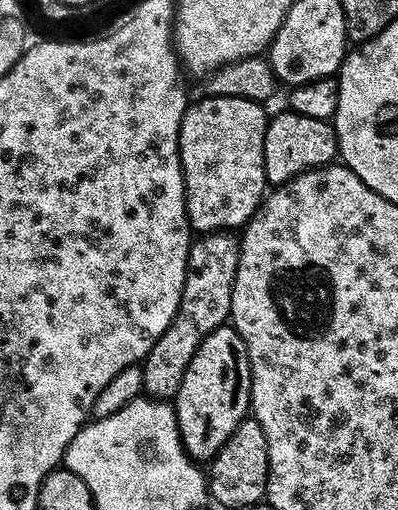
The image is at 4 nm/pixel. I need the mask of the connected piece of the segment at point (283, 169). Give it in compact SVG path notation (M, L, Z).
M283 109L279 115L271 114L264 133L264 173L267 184L281 185L289 179L295 179L300 173L310 171L314 167L325 167L339 158L338 138L334 132L333 122L316 117L300 117L300 113Z

